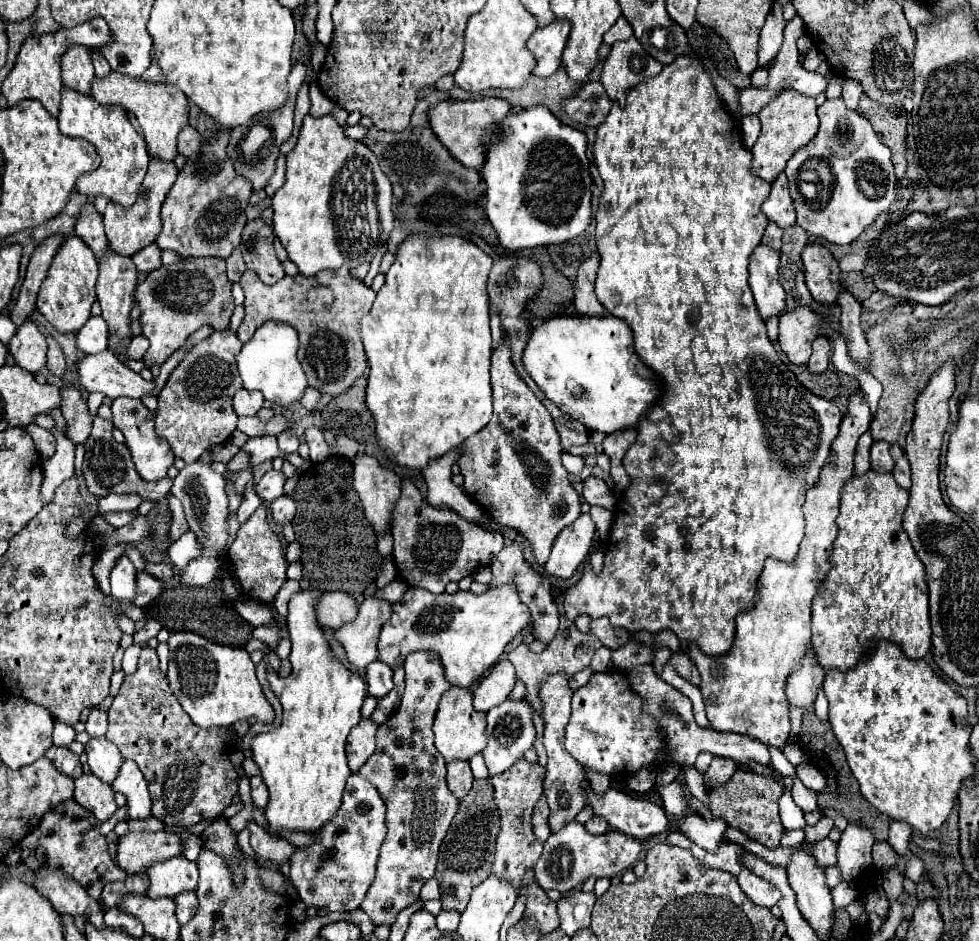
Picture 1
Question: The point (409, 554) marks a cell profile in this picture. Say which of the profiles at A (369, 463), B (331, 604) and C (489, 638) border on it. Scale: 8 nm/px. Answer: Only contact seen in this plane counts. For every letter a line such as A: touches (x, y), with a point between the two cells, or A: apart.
A: touches (394, 504)
B: apart
C: touches (426, 589)

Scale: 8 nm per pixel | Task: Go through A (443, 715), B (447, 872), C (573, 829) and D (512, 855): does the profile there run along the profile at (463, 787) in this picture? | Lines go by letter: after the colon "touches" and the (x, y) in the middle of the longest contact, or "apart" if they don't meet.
A: touches (457, 759)
B: touches (469, 790)
C: apart
D: apart

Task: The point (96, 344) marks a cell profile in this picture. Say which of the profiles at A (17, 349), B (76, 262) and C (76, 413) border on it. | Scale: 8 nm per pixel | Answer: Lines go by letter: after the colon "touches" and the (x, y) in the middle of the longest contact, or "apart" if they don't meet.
A: apart
B: touches (82, 325)
C: apart

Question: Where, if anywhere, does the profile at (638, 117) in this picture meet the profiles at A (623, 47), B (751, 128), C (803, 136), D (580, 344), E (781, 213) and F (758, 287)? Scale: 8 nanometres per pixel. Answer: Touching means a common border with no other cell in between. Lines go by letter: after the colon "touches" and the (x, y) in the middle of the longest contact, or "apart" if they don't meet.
A: touches (634, 85)
B: touches (742, 137)
C: touches (754, 171)
D: touches (642, 362)
E: touches (764, 201)
F: touches (750, 285)

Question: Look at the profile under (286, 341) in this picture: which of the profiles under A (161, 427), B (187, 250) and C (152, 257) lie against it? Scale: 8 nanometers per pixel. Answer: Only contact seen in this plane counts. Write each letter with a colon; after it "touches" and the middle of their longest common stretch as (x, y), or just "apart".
A: touches (237, 365)
B: apart
C: apart

